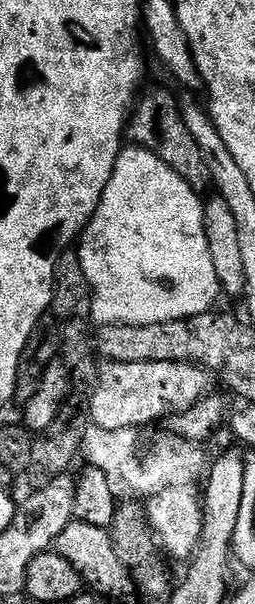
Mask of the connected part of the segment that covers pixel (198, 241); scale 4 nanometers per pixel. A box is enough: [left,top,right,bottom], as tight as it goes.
[76,147,220,326]

